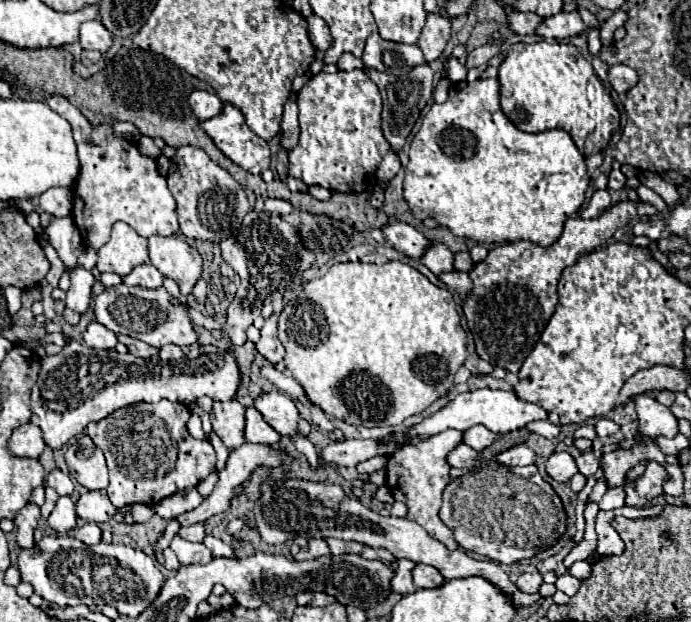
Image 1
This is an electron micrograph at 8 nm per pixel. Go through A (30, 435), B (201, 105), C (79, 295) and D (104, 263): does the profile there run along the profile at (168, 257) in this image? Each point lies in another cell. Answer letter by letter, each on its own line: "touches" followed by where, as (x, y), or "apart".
A: apart
B: apart
C: apart
D: touches (148, 250)

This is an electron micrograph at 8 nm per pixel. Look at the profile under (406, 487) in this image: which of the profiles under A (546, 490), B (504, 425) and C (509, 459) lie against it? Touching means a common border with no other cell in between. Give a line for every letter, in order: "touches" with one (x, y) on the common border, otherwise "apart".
A: touches (441, 519)
B: touches (435, 434)
C: apart

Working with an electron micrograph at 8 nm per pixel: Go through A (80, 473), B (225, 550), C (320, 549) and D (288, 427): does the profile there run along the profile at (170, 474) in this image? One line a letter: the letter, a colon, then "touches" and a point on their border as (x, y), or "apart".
A: touches (103, 455)
B: apart
C: apart
D: apart

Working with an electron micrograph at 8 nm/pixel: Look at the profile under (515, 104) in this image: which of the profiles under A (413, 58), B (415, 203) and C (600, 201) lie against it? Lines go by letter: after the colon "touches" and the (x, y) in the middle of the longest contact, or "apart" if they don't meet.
A: apart
B: touches (538, 131)
C: apart

